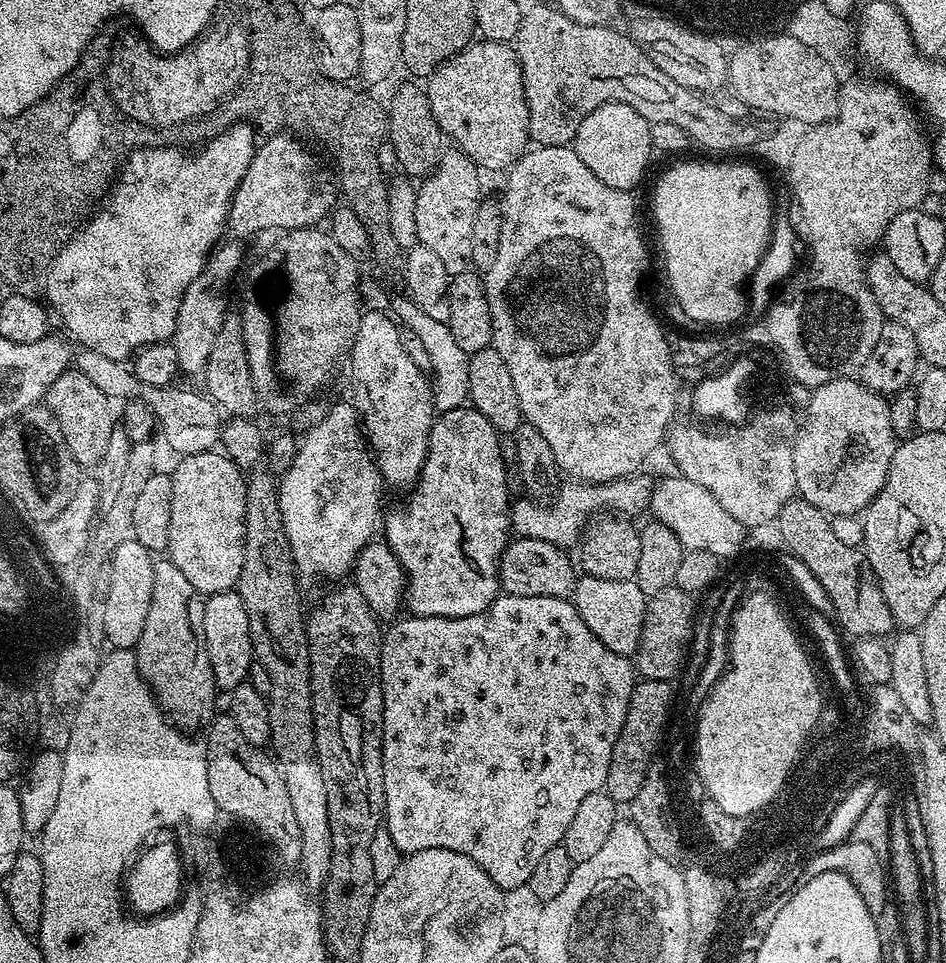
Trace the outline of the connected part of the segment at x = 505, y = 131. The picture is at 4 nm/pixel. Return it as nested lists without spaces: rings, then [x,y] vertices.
[[[480,38],[473,43],[467,44],[461,52],[454,54],[446,62],[442,62],[442,66],[438,66],[432,72],[432,75],[427,77],[426,91],[432,116],[438,122],[441,133],[443,133],[447,139],[449,136],[449,138],[452,139],[451,143],[459,148],[460,151],[466,153],[468,157],[476,163],[477,168],[481,170],[487,170],[487,168],[489,168],[492,172],[501,171],[500,173],[503,173],[521,160],[525,152],[529,151],[530,137],[528,134],[528,127],[530,126],[530,110],[526,106],[526,90],[524,89],[524,83],[522,82],[522,66],[520,65],[520,60],[516,56],[516,49],[511,43],[502,40],[485,40]]]

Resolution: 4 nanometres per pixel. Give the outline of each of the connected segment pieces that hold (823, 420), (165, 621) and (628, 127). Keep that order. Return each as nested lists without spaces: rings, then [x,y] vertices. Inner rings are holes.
[[[845,378],[843,380],[835,380],[834,382],[826,382],[822,386],[811,389],[808,400],[808,409],[802,412],[802,419],[799,421],[796,429],[796,440],[792,443],[794,450],[794,478],[796,479],[796,490],[799,499],[810,502],[818,510],[822,510],[825,516],[833,518],[836,516],[856,516],[863,513],[864,509],[878,494],[878,490],[882,490],[882,486],[886,482],[886,474],[890,470],[890,458],[894,458],[894,450],[896,449],[898,438],[892,429],[890,422],[890,410],[888,409],[889,401],[881,396],[879,392],[870,390],[859,379]]]
[[[156,560],[150,611],[146,614],[146,626],[142,626],[142,638],[138,638],[134,649],[136,665],[167,719],[181,730],[207,725],[217,711],[218,689],[214,670],[210,670],[210,654],[206,654],[206,634],[202,630],[204,601],[202,593],[190,586],[172,560]]]
[[[617,100],[605,102],[598,106],[586,118],[582,118],[582,126],[578,126],[574,147],[578,158],[586,162],[593,174],[602,178],[606,186],[614,186],[614,190],[632,192],[644,180],[644,171],[654,157],[650,130],[652,125],[638,110],[626,106]]]

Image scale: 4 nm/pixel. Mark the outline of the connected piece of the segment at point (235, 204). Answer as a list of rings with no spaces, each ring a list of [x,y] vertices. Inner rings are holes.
[[[272,134],[265,140],[268,141],[255,149],[250,166],[234,194],[228,211],[227,231],[252,236],[271,228],[287,230],[319,225],[319,220],[329,215],[333,204],[332,188],[324,181],[315,158],[291,134]]]

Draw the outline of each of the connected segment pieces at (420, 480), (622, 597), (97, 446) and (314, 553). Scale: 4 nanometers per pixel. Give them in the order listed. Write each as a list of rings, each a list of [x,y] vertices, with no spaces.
[[[465,406],[458,410],[441,412],[432,421],[432,429],[428,435],[428,453],[414,487],[407,493],[408,505],[383,517],[382,536],[398,562],[404,567],[407,576],[406,608],[411,615],[429,616],[430,618],[466,618],[470,614],[482,614],[501,595],[500,587],[500,555],[504,553],[510,539],[510,499],[508,500],[508,472],[504,469],[504,456],[500,453],[500,440],[496,428],[482,418],[477,408]]]
[[[581,575],[570,599],[582,622],[590,628],[590,634],[594,634],[602,646],[614,650],[614,654],[631,658],[634,646],[642,638],[642,622],[649,602],[649,597],[636,585],[635,579],[611,580]]]
[[[67,370],[54,379],[48,387],[46,406],[54,414],[58,422],[58,430],[62,430],[62,438],[70,450],[70,454],[81,466],[96,466],[106,453],[109,445],[111,432],[114,429],[112,423],[113,401],[106,394],[98,390],[94,383],[90,382],[86,375]]]
[[[345,402],[334,405],[305,434],[304,440],[302,436],[290,470],[286,470],[278,480],[282,522],[286,538],[290,542],[292,560],[298,565],[301,577],[325,576],[328,580],[339,581],[353,571],[359,552],[374,540],[378,532],[378,521],[382,516],[380,488],[382,489],[380,472],[369,449],[360,417],[356,414],[355,404]]]

